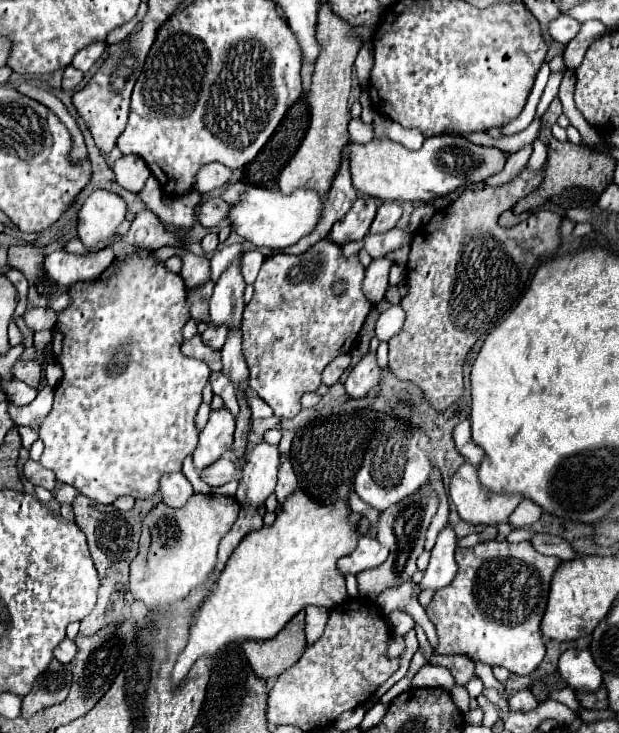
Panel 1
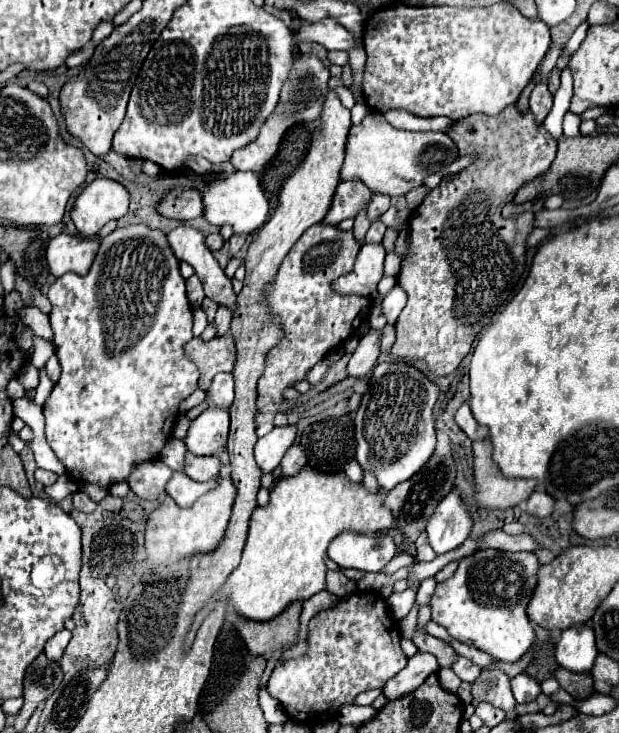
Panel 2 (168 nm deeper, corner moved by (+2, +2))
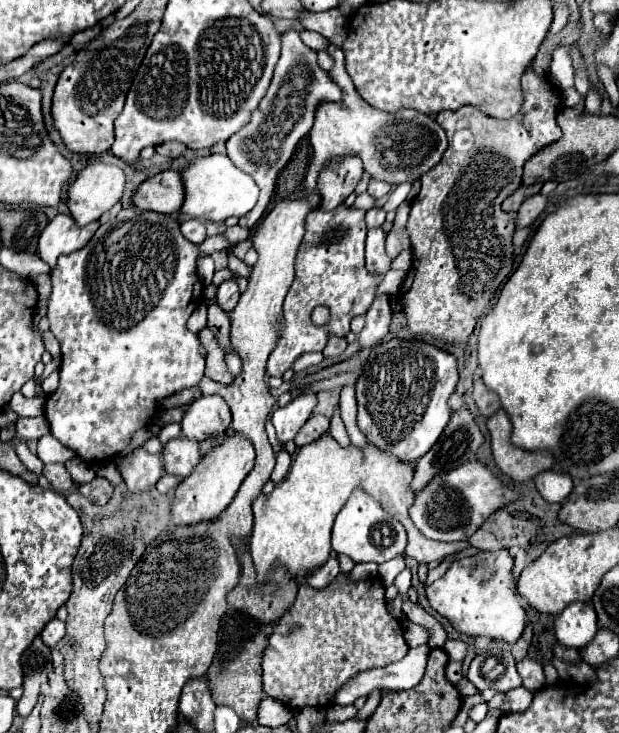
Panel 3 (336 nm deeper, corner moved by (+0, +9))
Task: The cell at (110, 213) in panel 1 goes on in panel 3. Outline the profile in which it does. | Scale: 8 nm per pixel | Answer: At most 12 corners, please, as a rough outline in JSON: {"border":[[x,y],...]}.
{"border":[[97,162],[71,184],[67,206],[79,226],[121,202],[125,172]]}

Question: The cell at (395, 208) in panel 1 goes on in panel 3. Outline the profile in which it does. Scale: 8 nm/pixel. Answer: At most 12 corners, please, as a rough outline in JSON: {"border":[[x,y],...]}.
{"border":[[369,180],[369,192],[375,200],[391,192],[391,184]]}

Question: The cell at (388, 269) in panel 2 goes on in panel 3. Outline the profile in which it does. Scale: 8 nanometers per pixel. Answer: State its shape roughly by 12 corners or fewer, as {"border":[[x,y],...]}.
{"border":[[395,225],[387,235],[387,256],[395,256],[410,244],[408,231]]}

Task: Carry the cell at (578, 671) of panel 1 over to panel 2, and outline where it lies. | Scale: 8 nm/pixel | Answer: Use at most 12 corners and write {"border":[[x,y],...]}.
{"border":[[589,625],[561,633],[555,659],[575,673],[591,671],[595,633]]}

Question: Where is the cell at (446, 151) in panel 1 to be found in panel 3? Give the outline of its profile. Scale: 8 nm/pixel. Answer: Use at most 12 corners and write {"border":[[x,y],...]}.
{"border":[[331,44],[343,102],[321,102],[305,176],[315,189],[335,158],[359,156],[371,178],[415,182],[447,134],[417,110],[373,108]]}

